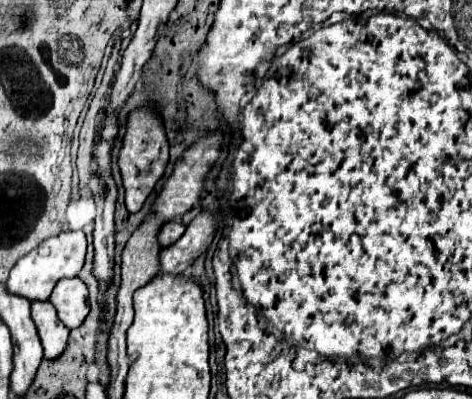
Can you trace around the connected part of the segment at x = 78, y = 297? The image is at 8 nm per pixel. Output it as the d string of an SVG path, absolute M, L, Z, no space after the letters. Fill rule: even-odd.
M74 277L74 279L60 279L52 291L50 303L56 307L60 321L68 329L76 329L86 319L90 307L88 307L88 289L86 285Z

